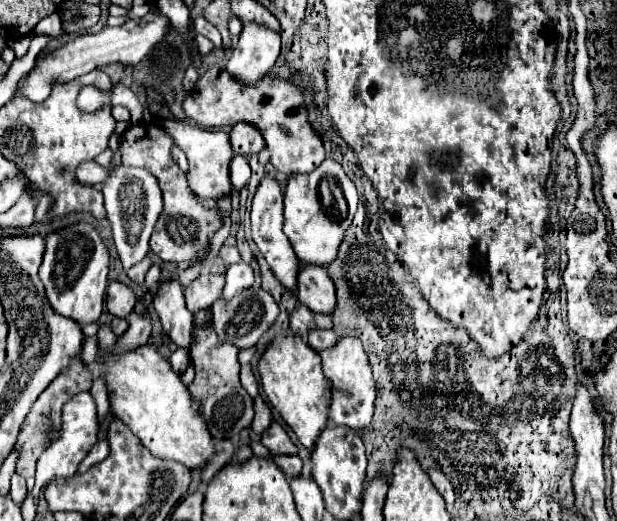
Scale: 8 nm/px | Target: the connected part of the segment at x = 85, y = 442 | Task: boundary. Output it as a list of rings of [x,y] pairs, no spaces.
[[[83,391],[77,393],[75,397],[71,397],[65,407],[63,407],[63,431],[61,437],[57,441],[53,441],[41,455],[39,463],[37,463],[37,473],[35,473],[35,487],[33,487],[33,499],[35,503],[39,503],[39,495],[43,491],[43,487],[47,485],[47,481],[51,481],[53,477],[65,477],[65,475],[73,475],[77,471],[77,465],[81,463],[81,459],[89,453],[91,445],[97,441],[97,409],[95,409],[95,399],[91,397],[91,393]]]

